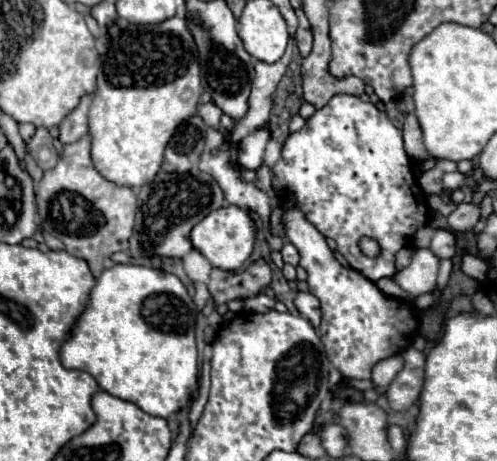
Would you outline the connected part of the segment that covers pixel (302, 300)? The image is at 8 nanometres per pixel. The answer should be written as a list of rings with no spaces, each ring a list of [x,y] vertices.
[[[298,293],[298,297],[294,299],[298,311],[314,325],[318,327],[322,321],[322,311],[320,311],[320,303],[312,293]]]

